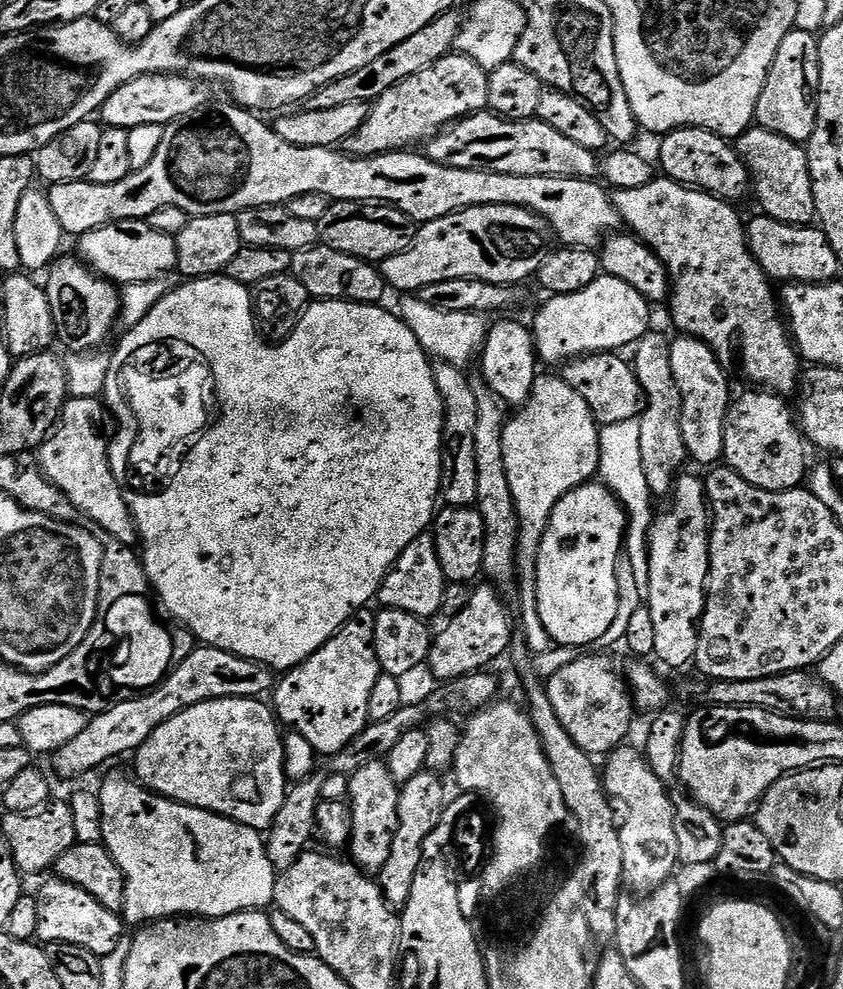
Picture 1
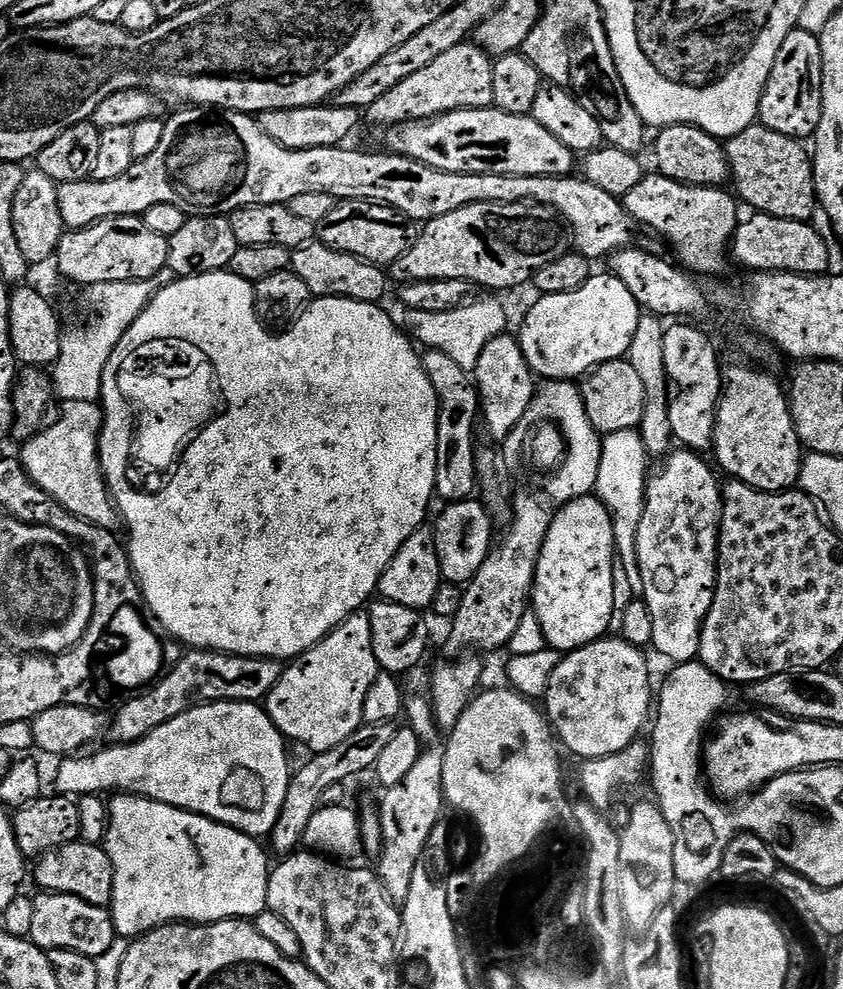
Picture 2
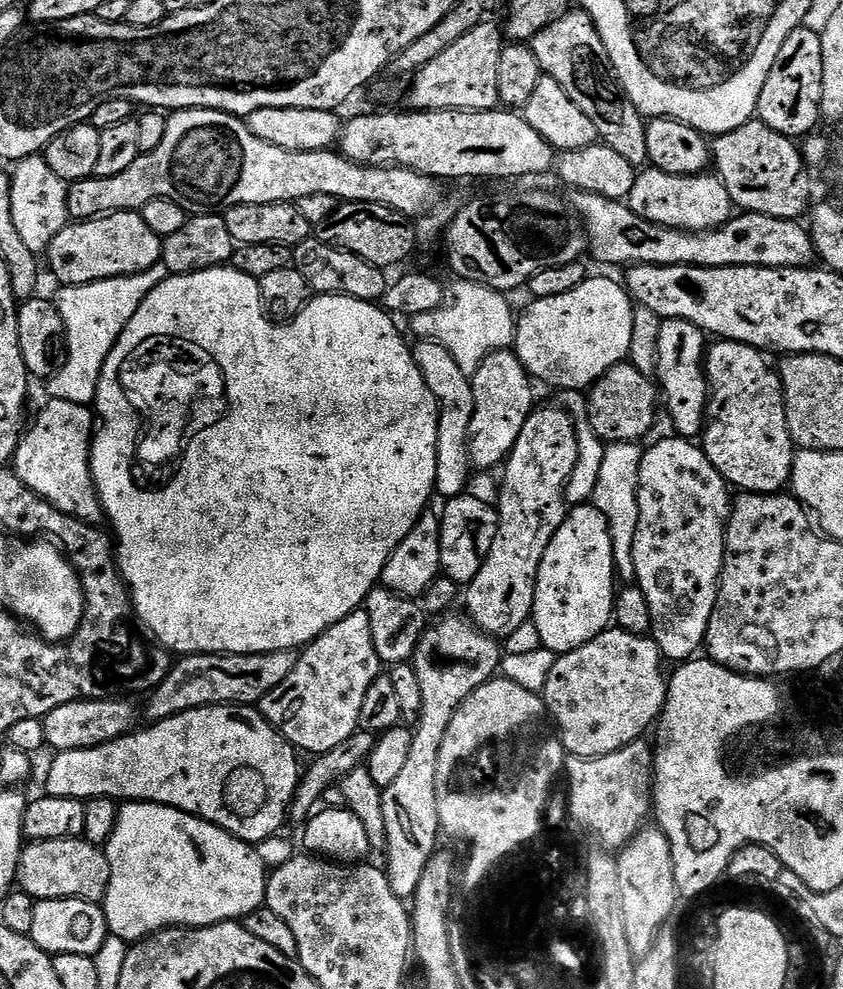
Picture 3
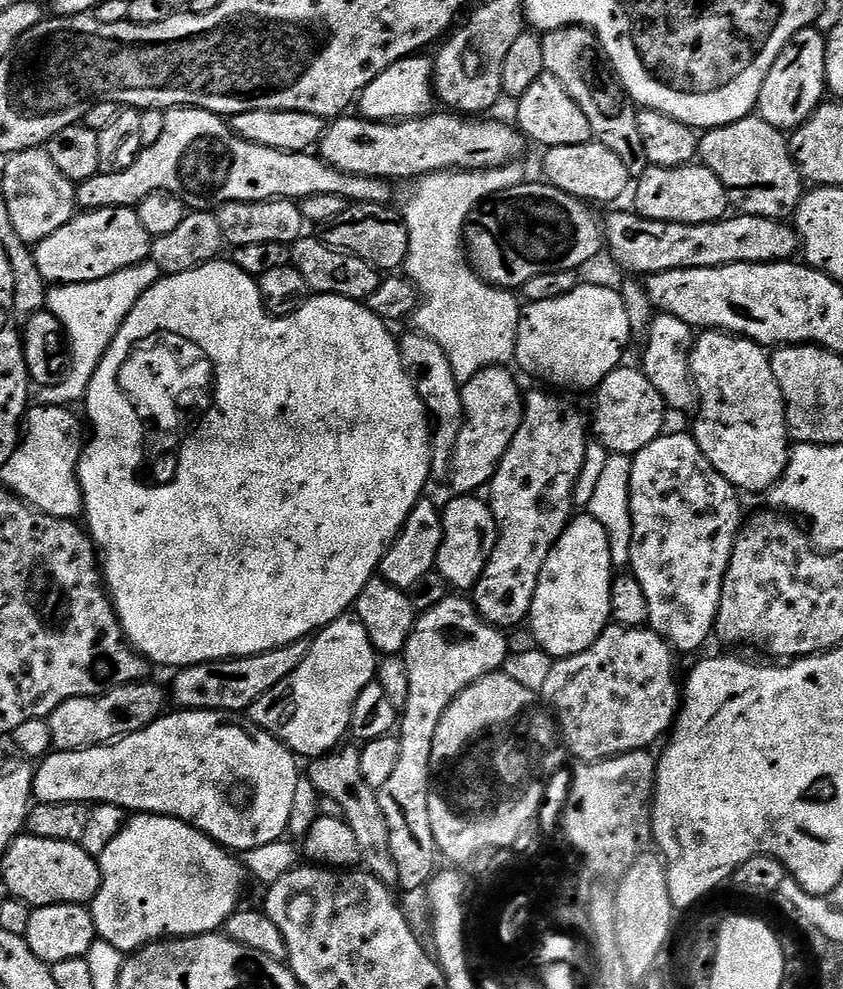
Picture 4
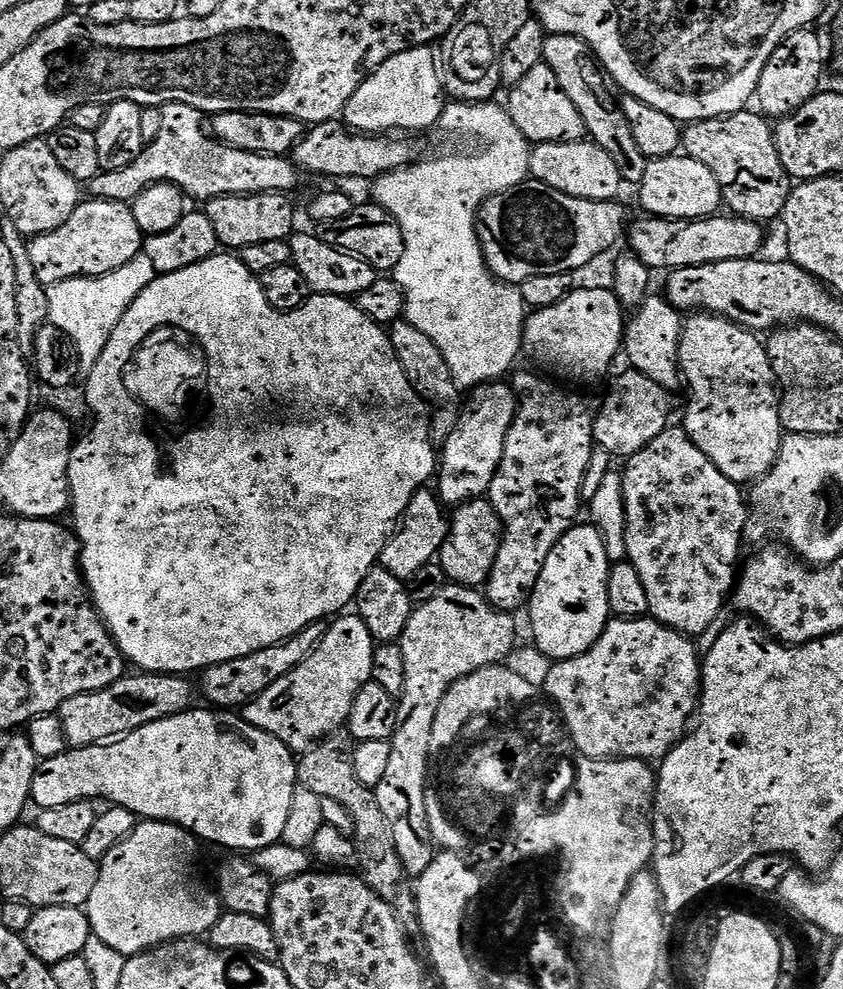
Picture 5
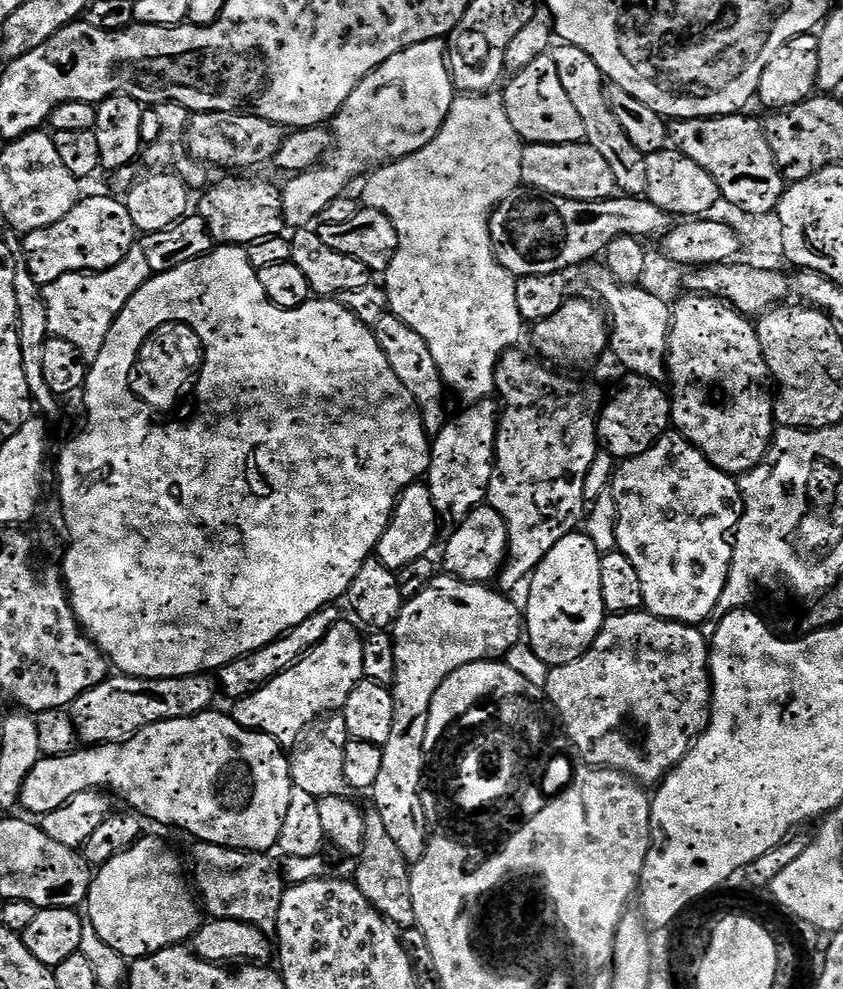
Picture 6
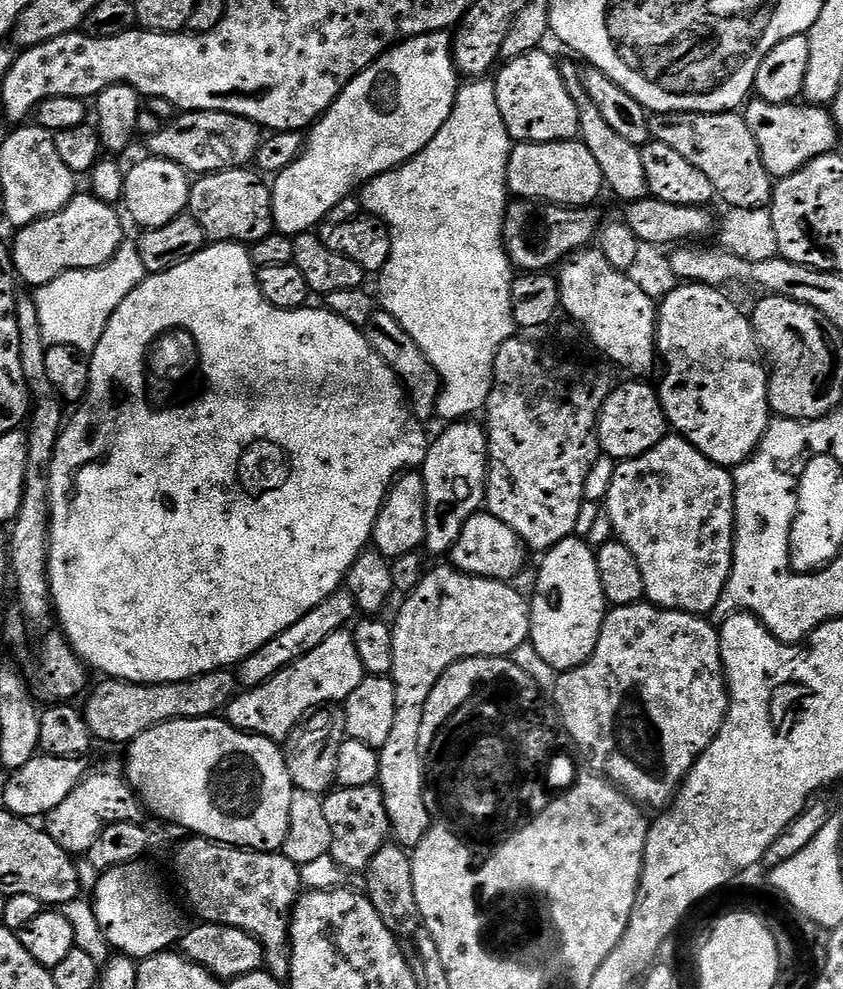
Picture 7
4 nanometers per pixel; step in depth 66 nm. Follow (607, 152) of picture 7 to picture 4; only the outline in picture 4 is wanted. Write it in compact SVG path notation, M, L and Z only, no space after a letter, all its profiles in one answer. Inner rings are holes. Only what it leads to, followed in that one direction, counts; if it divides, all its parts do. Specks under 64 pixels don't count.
M579 26L545 32L542 36L542 58L544 71L566 86L566 94L570 94L570 98L578 102L582 114L586 114L593 137L618 154L629 177L639 178L650 165L646 158L646 146L642 146L642 134L638 134L637 109L633 101L626 98L624 89L610 71L596 33Z

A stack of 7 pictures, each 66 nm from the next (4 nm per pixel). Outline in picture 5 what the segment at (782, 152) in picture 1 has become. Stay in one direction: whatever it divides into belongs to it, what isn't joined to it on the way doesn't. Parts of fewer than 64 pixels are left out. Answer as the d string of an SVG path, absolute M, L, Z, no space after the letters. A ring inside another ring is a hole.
M759 111L691 121L682 132L682 152L709 168L710 174L718 178L727 211L745 220L765 222L775 216L777 219L792 195L794 181L786 174L782 158L778 158L773 125Z

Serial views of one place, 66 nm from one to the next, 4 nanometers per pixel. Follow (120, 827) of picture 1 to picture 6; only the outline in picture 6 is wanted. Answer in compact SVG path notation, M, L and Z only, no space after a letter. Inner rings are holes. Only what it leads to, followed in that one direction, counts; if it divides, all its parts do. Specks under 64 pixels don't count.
M151 834L141 836L130 850L122 850L118 858L110 858L110 862L99 865L88 891L87 908L87 923L98 930L98 938L102 938L110 950L118 950L129 962L191 941L202 923L202 908L190 887L189 877L188 880L184 877L184 864L179 854L166 841Z

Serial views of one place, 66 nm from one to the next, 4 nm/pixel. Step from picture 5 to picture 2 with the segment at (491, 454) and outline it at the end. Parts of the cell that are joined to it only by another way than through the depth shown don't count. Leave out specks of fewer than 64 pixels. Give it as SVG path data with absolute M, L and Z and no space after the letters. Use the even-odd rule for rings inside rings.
M505 334L494 338L486 350L482 350L474 383L480 394L479 415L482 417L483 431L485 428L497 442L507 440L518 425L525 423L528 409L532 407L532 400L538 391L538 377L526 362L526 354L522 354L522 346L515 335Z

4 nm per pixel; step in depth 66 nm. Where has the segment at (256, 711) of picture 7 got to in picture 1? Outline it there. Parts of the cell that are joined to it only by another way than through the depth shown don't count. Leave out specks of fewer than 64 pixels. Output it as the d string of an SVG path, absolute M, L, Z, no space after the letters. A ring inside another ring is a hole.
M360 619L349 620L336 636L322 645L311 658L283 673L275 685L274 695L270 700L277 721L295 735L306 738L306 742L310 742L310 746L314 746L314 750L321 757L331 758L337 752L344 751L345 746L354 738L358 738L360 731L370 723L368 719L370 690L374 690L374 682L378 682L382 673L374 650L375 619Z

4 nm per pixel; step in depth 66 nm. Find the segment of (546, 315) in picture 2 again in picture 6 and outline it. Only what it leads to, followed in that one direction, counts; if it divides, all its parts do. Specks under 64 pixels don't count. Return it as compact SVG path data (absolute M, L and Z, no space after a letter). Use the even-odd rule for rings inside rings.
M570 298L562 310L558 310L558 314L550 314L550 318L538 321L531 329L532 344L537 352L535 355L553 365L576 370L572 368L584 368L594 363L603 352L607 353L610 348L610 321L605 309L599 303L596 304Z

